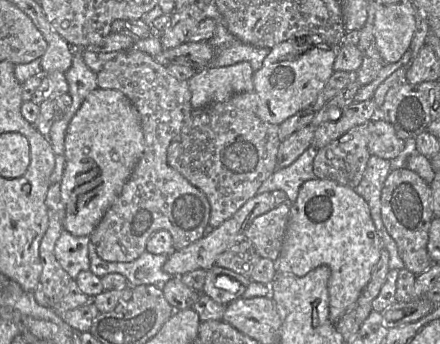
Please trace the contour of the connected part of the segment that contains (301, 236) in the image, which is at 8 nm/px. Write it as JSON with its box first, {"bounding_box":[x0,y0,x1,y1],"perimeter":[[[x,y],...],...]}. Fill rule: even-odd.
{"bounding_box":[277,179,383,324],"perimeter":[[[313,179],[301,186],[296,202],[292,204],[282,250],[277,260],[278,273],[303,277],[319,266],[328,266],[331,270],[328,283],[329,317],[333,324],[337,324],[350,308],[355,308],[363,289],[371,279],[382,248],[383,241],[375,228],[365,199],[354,189],[334,181]]]}

